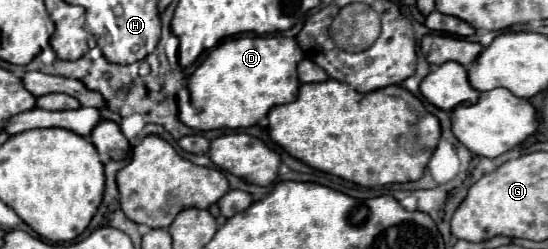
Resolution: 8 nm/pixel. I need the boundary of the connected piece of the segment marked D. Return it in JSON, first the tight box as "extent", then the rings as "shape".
{"extent":[180,36,304,130],"shape":[[[244,36],[218,44],[190,76],[188,102],[180,104],[180,118],[194,130],[250,128],[274,106],[298,98],[296,66],[304,58],[296,38],[286,36]]]}

